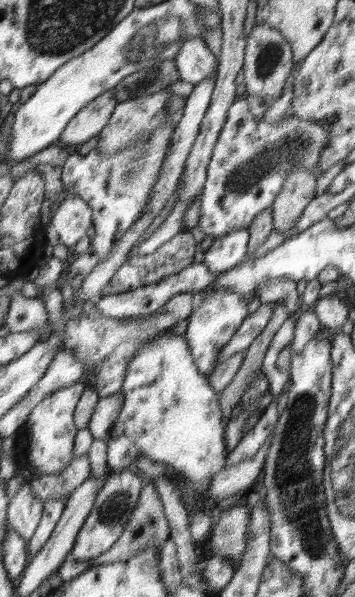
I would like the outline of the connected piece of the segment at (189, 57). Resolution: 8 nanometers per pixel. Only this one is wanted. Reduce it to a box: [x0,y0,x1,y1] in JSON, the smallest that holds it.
[174,38,218,85]

